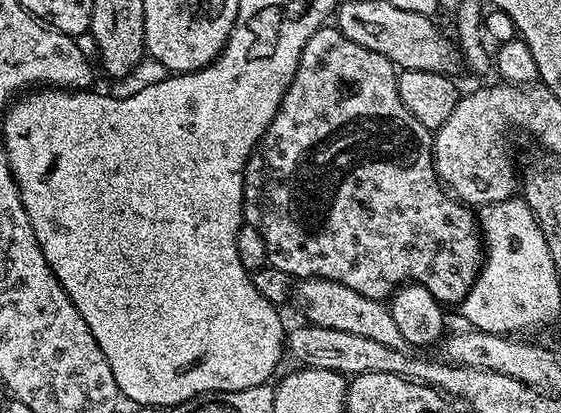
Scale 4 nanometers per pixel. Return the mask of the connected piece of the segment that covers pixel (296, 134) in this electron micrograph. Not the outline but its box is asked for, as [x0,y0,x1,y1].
[242,26,484,306]

